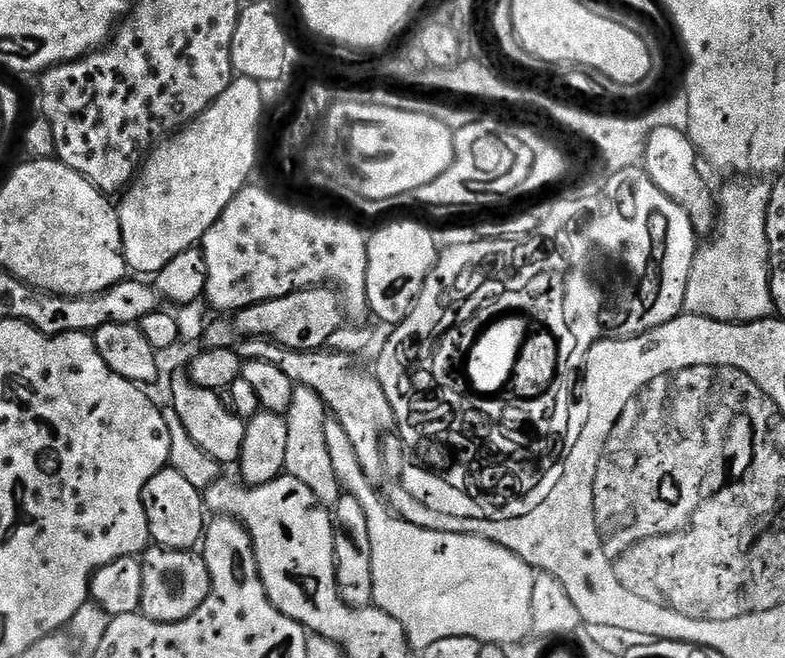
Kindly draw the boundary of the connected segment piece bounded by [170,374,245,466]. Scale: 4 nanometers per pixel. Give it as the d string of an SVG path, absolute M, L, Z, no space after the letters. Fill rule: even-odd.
M180 374L172 380L172 399L170 405L178 412L187 434L202 451L221 466L235 465L242 454L242 438L245 421L241 420L226 403L219 392L211 392L189 380L187 375Z

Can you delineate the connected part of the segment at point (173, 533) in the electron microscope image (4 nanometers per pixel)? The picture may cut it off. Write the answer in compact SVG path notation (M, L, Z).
M171 466L154 474L142 490L142 506L146 510L146 522L150 526L151 543L161 548L191 552L203 541L206 527L204 516L205 493L189 483L183 474Z

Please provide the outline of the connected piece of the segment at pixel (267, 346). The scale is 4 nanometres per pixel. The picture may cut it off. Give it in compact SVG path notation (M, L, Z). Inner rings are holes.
M257 336L241 340L235 350L241 361L271 362L273 366L278 366L278 370L286 373L286 378L290 378L297 385L312 388L324 399L329 413L342 426L342 430L346 430L366 478L376 482L385 475L384 435L394 428L396 415L390 406L390 398L386 398L386 390L371 371L363 372L351 360L351 355L342 352L291 352L286 346L278 346L272 340L263 340Z

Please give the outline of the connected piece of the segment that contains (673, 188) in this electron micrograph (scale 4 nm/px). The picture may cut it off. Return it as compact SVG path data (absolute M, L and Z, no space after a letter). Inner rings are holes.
M659 124L648 136L642 167L644 173L654 182L654 186L658 186L662 194L666 194L666 198L674 198L674 202L678 202L690 214L690 222L697 237L708 238L714 231L718 200L714 195L714 188L712 192L711 186L700 173L701 161L698 159L694 142L683 127L675 128L674 124Z

